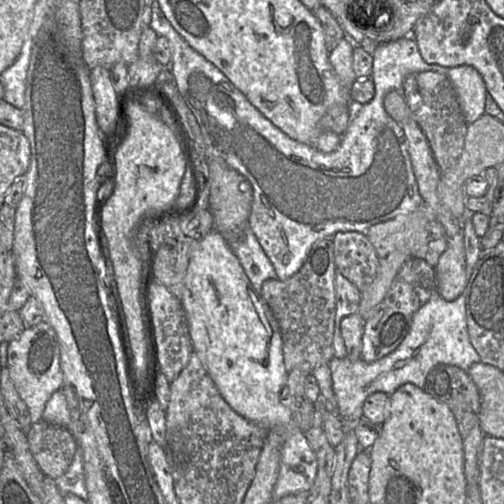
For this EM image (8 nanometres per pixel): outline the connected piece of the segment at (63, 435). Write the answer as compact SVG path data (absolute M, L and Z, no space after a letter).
M40 420L31 425L27 438L45 476L55 480L66 473L77 449L77 442L67 428Z

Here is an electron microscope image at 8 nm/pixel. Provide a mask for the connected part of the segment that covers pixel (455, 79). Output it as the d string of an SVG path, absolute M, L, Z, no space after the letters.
M469 65L451 67L446 76L455 90L465 121L473 123L485 113L488 91L482 76Z

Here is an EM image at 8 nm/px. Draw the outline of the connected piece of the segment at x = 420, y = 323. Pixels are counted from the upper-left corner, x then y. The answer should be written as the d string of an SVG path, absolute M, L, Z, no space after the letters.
M436 290L430 299L421 306L413 315L409 331L400 345L383 358L368 363L358 358L351 360L348 357L342 359L332 358L329 362L333 390L337 403L337 414L346 424L354 424L363 417L363 403L374 392L393 394L400 386L412 383L424 389L428 373L438 364L457 366L468 372L469 368L480 362L480 356L473 347L467 327L466 298L460 295L453 301L445 300Z

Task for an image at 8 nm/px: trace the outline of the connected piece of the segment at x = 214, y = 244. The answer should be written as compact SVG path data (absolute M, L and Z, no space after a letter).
M212 230L202 240L193 244L181 303L194 352L201 359L224 400L245 419L269 428L283 427L286 431L278 478L273 491L274 500L310 489L318 470L317 458L304 432L293 421L290 409L282 404L280 399L288 372L283 360L283 341L279 324L266 301L254 290L238 258L219 232Z

